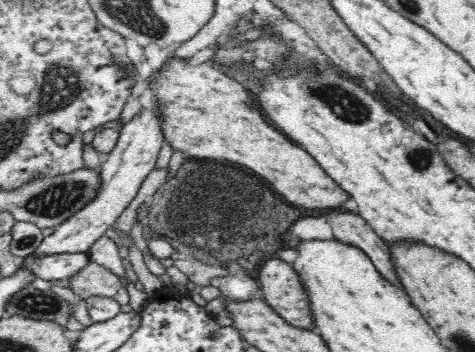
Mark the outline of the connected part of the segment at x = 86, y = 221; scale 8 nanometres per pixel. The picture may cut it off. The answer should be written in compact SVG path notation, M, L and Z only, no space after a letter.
M156 106L151 108L143 108L136 116L133 116L120 131L117 145L113 150L102 158L99 186L99 194L93 198L83 210L79 210L77 214L71 215L63 224L54 227L55 232L51 236L47 236L39 247L35 249L32 258L43 258L49 254L75 254L88 253L92 250L94 243L104 237L105 233L111 226L115 226L117 218L123 214L123 210L131 204L131 200L135 198L141 183L146 179L148 174L156 168L157 156L164 146L164 126L161 126L160 114L156 113Z

